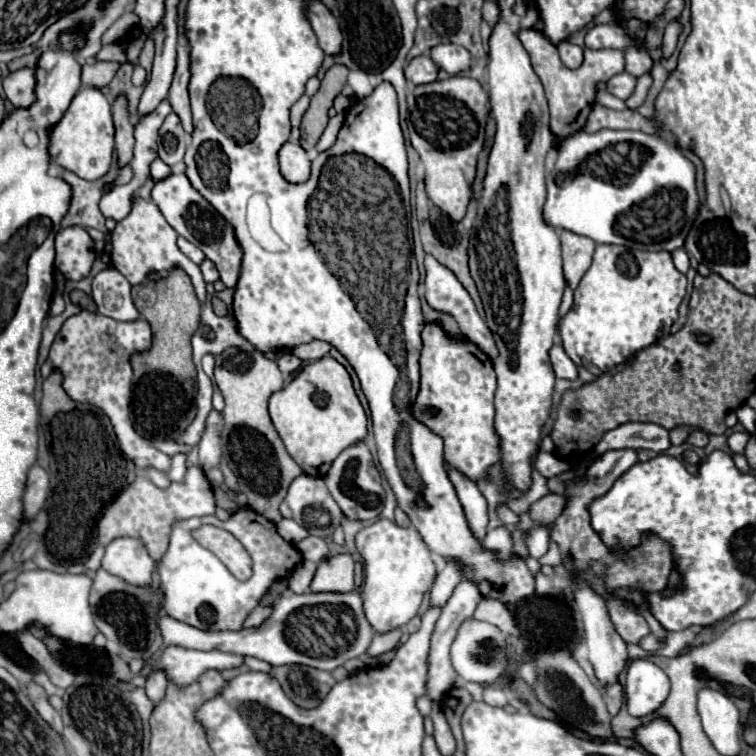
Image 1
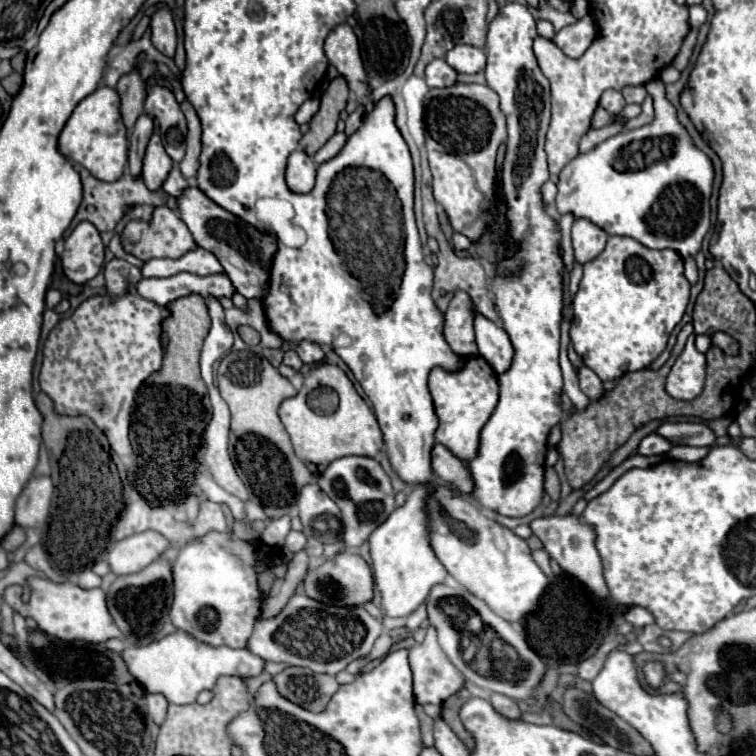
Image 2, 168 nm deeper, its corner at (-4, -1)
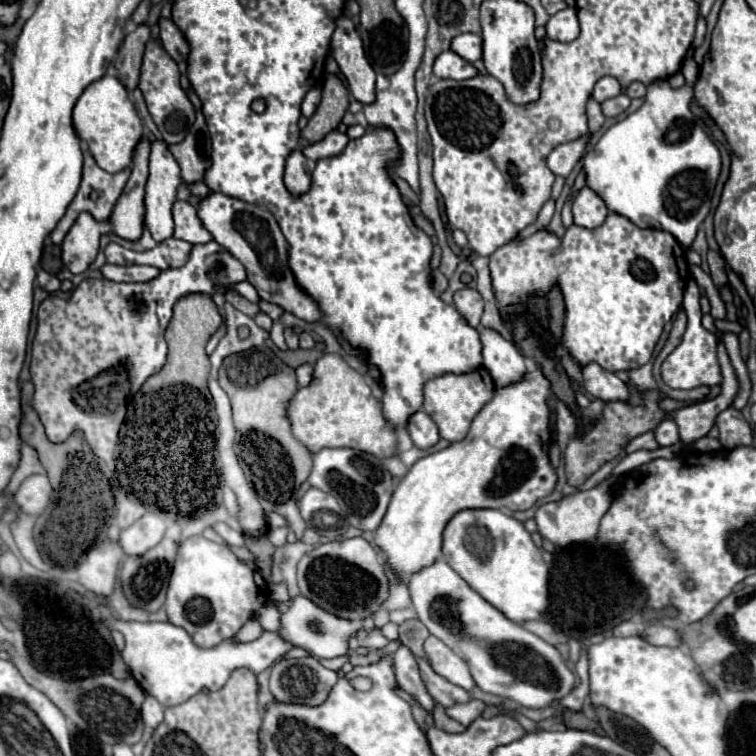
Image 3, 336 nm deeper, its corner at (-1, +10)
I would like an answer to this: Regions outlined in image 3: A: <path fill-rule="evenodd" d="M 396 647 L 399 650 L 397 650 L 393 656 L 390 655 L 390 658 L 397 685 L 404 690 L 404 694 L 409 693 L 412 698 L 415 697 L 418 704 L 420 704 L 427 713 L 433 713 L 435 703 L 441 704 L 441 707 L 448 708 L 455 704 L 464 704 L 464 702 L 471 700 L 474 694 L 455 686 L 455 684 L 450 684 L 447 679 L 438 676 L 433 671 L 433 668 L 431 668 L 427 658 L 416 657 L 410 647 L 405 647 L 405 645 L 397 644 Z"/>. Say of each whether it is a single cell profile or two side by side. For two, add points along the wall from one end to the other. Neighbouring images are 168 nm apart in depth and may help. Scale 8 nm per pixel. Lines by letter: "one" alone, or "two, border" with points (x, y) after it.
A: two, border (416, 657), (417, 670), (421, 681), (424, 684), (425, 691), (434, 703)

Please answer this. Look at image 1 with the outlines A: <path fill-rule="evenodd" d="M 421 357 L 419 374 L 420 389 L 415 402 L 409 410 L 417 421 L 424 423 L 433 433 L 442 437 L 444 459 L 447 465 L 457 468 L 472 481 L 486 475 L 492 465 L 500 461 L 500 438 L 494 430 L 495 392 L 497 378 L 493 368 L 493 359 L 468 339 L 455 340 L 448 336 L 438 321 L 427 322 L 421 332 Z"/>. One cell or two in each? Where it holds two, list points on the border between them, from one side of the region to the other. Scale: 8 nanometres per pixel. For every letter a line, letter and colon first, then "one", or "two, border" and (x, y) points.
A: one

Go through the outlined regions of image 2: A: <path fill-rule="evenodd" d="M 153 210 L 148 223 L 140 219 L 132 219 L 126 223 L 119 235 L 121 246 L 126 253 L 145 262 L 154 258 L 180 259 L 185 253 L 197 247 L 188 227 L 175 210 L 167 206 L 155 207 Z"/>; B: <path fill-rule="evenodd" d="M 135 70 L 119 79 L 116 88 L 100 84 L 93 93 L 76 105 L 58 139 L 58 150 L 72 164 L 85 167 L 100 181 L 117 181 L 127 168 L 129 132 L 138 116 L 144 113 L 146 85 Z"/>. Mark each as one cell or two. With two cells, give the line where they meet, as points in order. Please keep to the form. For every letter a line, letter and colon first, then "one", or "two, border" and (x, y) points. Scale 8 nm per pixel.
A: one
B: two, border (115, 88), (114, 90), (119, 98), (119, 115), (123, 125), (129, 131)

